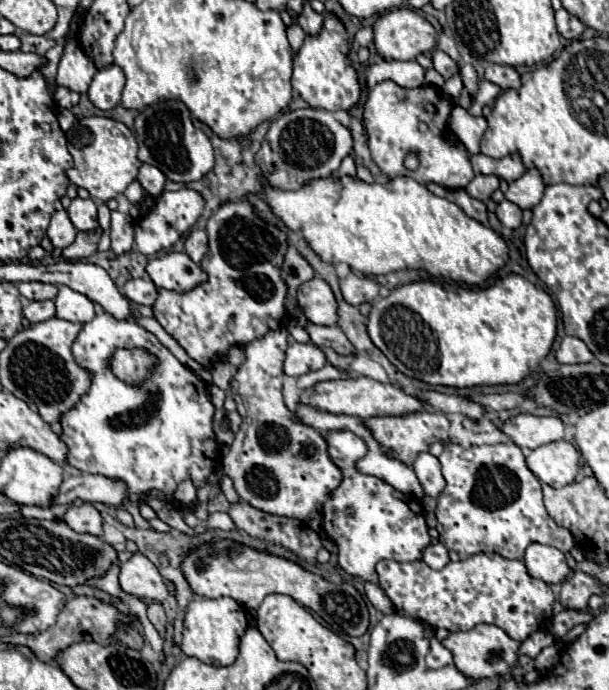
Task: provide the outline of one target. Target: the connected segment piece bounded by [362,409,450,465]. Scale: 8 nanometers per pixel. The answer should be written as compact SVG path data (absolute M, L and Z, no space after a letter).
M416 411L416 413L408 413L408 415L390 415L390 417L372 417L368 421L362 421L364 427L368 427L372 431L372 437L382 445L382 447L390 447L398 453L400 461L406 465L412 465L414 459L428 451L432 443L446 443L448 441L448 429L450 429L450 421L444 413L436 413L436 411Z

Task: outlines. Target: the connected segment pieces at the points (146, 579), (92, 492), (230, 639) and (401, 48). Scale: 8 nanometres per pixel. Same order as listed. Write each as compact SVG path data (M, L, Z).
M134 553L126 563L122 563L120 587L126 593L152 601L164 601L170 595L162 575L154 567L154 563L142 553Z
M82 473L78 477L70 477L70 475L64 477L64 483L54 503L62 505L76 501L90 501L90 503L120 507L124 497L126 497L126 483L122 479L108 479L102 475Z
M194 594L184 615L184 637L180 649L184 655L196 657L208 665L230 665L238 655L238 643L246 631L246 611L230 597L206 599Z
M392 9L374 23L374 43L384 59L410 61L418 53L434 51L438 33L418 11Z

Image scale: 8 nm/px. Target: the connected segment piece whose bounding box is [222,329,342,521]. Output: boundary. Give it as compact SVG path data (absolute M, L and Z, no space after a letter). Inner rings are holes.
M274 329L262 341L246 345L248 357L230 383L237 411L243 419L242 430L235 433L230 451L222 460L222 469L232 477L240 499L252 507L272 515L310 521L322 517L326 499L342 483L342 471L330 459L326 439L284 405L282 363L288 341L286 333L286 329ZM266 424L270 424L270 443Z

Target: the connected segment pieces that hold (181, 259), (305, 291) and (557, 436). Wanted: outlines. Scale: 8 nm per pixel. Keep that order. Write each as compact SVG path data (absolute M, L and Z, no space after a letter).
M174 251L152 257L146 265L146 273L156 287L176 293L184 293L206 281L206 273L200 269L198 263L190 261L190 257L186 257L184 253Z
M314 277L300 285L298 289L298 305L306 319L314 325L336 325L336 299L328 287L328 283L320 277Z
M516 415L502 425L502 433L520 449L536 449L540 445L564 439L564 423L558 417Z

